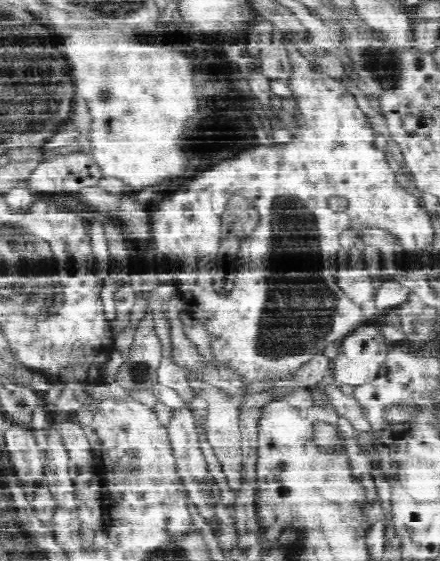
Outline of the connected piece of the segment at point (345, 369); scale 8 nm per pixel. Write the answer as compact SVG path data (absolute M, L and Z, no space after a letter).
M364 326L351 332L339 344L334 362L334 380L350 386L361 386L378 378L390 347L380 327Z

